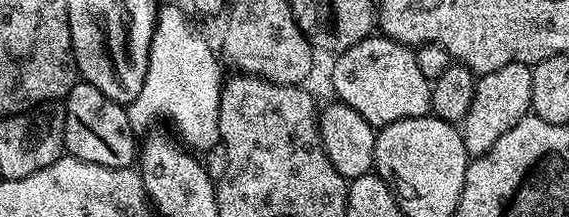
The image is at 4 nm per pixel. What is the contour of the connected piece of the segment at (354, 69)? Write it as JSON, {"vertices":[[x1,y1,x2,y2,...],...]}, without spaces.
{"vertices":[[373,34,362,42,350,46,350,50,339,53,332,64,332,88,336,91,335,99,341,104,350,106,350,110,358,110,362,118,373,128,379,130,406,118,427,116,432,111,432,86,422,74,418,66,415,51,407,44,399,44,397,40,383,34]]}

